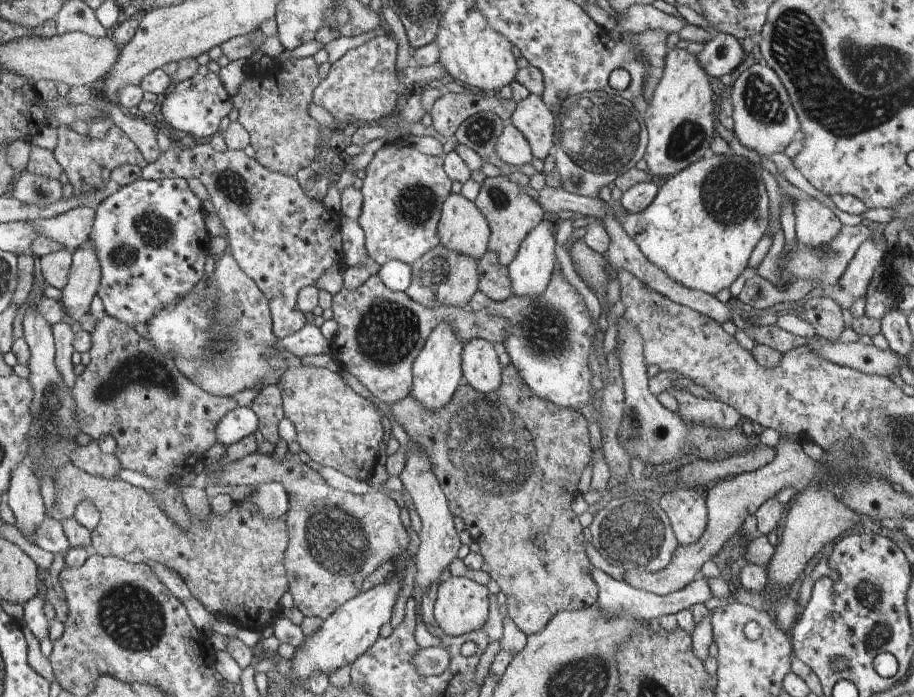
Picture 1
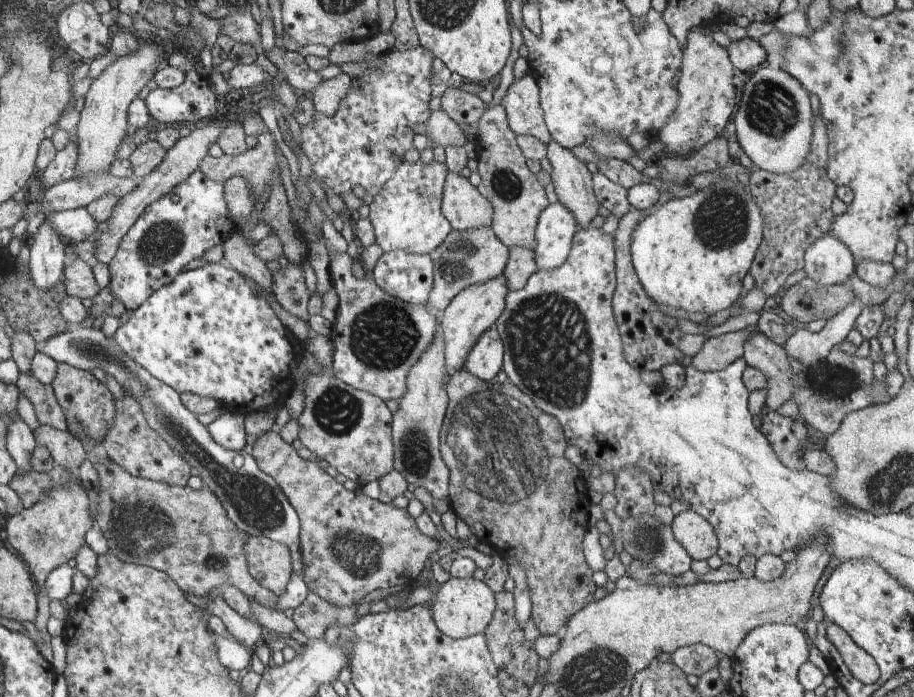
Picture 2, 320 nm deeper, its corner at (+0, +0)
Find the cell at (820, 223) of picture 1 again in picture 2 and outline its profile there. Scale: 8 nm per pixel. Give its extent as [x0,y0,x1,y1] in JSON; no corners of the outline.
[803,234,854,286]

